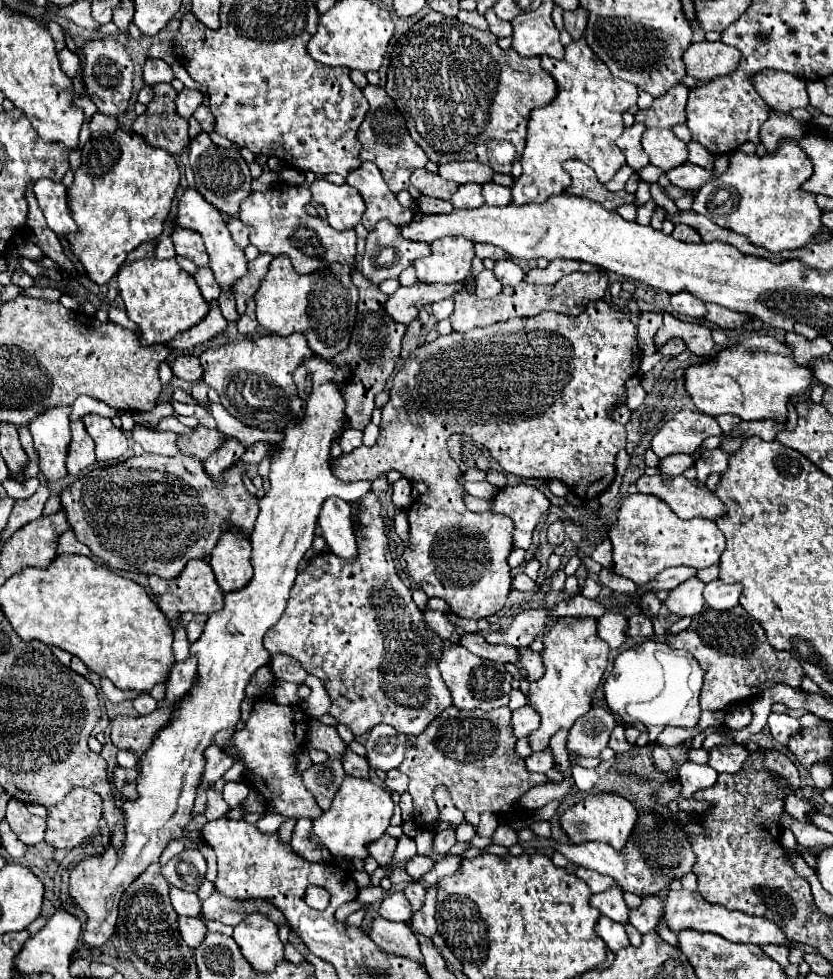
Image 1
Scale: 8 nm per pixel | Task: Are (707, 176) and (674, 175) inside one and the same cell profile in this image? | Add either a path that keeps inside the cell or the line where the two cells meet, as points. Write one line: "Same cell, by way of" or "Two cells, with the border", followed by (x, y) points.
Same cell, by way of (689, 173)

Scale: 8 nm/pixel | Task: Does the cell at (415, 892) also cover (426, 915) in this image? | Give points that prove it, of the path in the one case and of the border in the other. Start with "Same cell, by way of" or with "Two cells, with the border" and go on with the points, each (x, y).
Two cells, with the border (414, 912), (420, 911), (421, 907), (423, 907), (423, 905), (425, 904), (427, 887)

